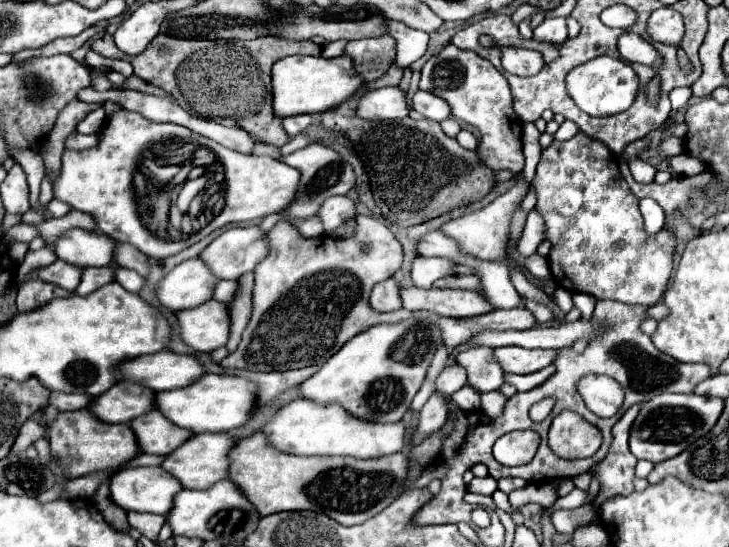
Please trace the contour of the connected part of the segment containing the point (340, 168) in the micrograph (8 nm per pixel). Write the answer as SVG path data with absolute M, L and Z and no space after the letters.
M318 142L308 144L306 148L296 150L296 152L292 152L290 156L284 156L284 158L280 158L280 160L282 160L284 164L292 166L292 168L298 168L300 174L302 174L294 202L292 202L286 210L282 210L282 214L284 214L286 218L290 218L290 220L306 220L306 218L316 216L326 198L330 198L330 196L340 196L340 194L348 194L348 192L352 190L354 182L356 182L354 172L352 172L352 166L346 164L346 162L342 162L338 152L334 152L334 150L330 150L328 146L318 144Z

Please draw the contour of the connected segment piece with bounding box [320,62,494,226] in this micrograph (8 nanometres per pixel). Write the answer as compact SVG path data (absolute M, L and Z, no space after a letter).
M394 62L384 76L376 82L366 84L356 93L356 97L348 98L340 106L322 112L320 124L326 130L344 134L352 142L354 152L368 172L370 190L382 216L398 226L416 226L454 208L484 198L494 186L494 172L478 160L476 152L464 150L454 138L446 136L438 122L416 122L410 118L394 122L368 122L356 118L355 111L360 94L366 90L398 86L402 74L404 70L398 68Z

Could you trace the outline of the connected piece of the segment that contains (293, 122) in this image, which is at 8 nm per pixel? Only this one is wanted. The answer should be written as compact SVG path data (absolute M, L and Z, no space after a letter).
M302 114L302 116L290 116L290 118L286 118L286 120L282 120L282 124L284 124L284 130L286 130L286 134L290 136L290 138L294 138L296 134L300 134L300 132L304 132L310 124L314 122L314 118L310 116L310 114Z

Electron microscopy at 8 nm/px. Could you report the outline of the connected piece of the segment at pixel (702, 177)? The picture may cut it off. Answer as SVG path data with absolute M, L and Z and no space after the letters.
M618 160L618 166L620 166L620 172L624 176L624 180L628 182L630 190L634 192L636 198L654 198L666 212L666 216L672 216L672 214L678 214L682 208L686 208L688 200L690 200L690 194L692 190L704 190L706 184L710 182L712 174L710 172L702 172L694 178L680 178L680 180L670 180L666 184L638 184L630 170L628 170L628 164L624 160Z

